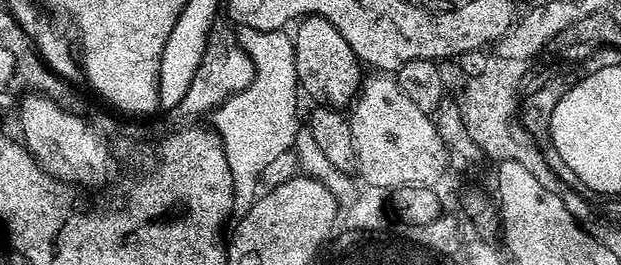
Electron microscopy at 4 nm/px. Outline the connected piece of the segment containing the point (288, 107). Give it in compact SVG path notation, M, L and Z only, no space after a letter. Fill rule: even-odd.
M238 28L237 42L254 64L254 79L248 89L234 93L212 110L212 128L221 137L227 167L231 167L233 180L233 208L238 218L247 215L259 196L259 182L263 167L278 155L294 148L299 122L297 97L299 86L295 71L293 39L288 32L255 31Z

